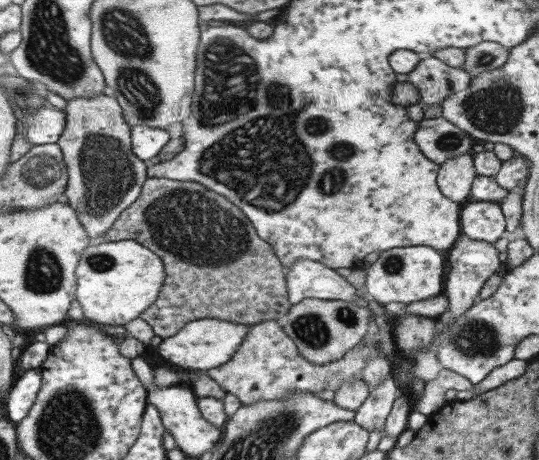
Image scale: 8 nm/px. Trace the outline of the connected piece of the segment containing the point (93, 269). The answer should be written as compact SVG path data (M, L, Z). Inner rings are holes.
M137 240L92 243L77 267L77 301L84 317L93 324L124 326L157 303L165 279L164 260Z

